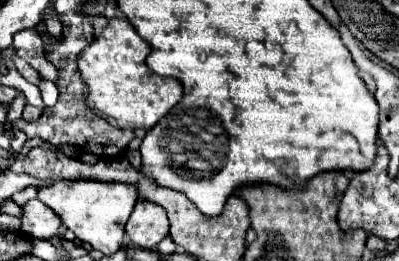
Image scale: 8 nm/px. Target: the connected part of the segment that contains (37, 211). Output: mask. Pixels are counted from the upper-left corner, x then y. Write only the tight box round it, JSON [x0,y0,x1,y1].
[23,200,63,240]

